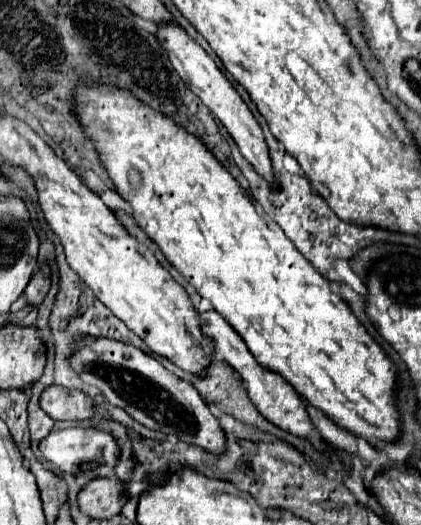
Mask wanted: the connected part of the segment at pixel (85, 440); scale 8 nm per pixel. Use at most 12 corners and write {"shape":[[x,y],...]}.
{"shape":[[97,428],[53,430],[39,442],[65,474],[111,476],[119,448]]}

